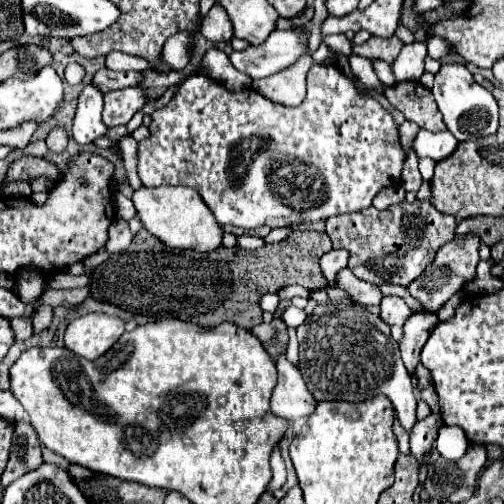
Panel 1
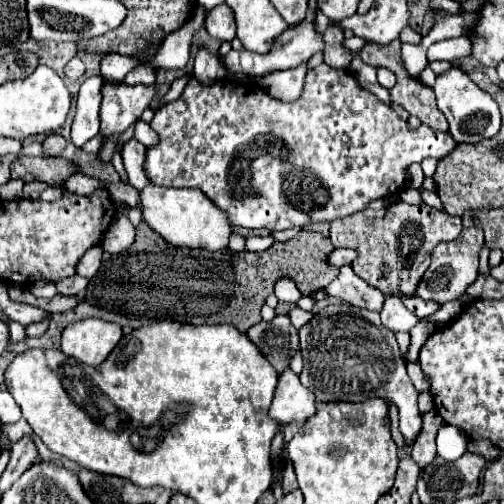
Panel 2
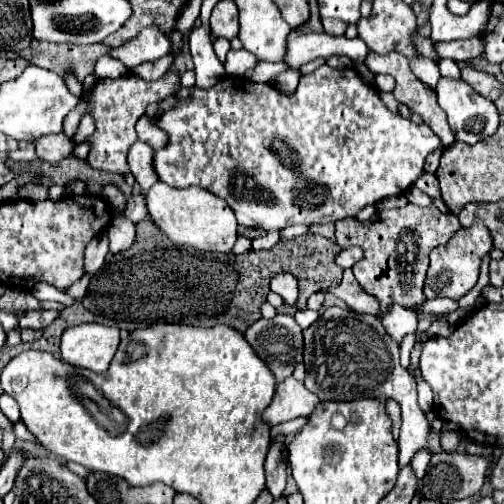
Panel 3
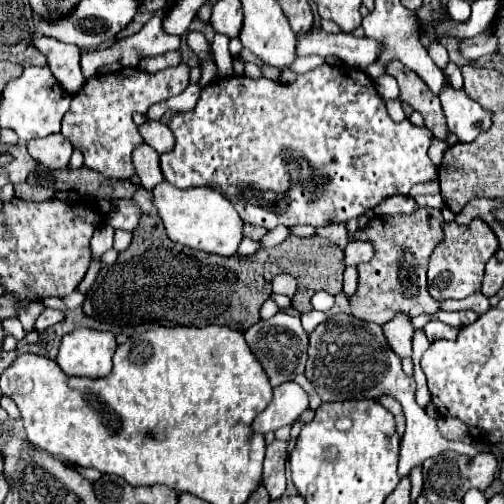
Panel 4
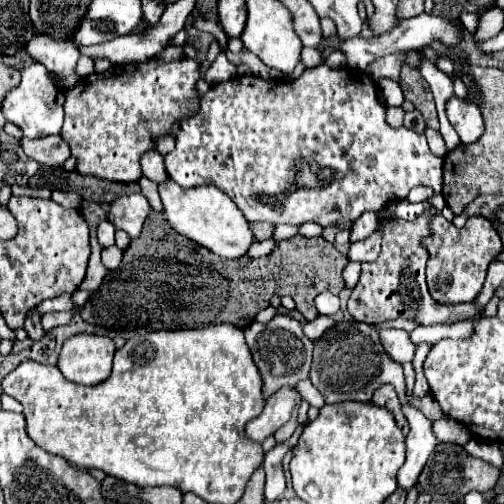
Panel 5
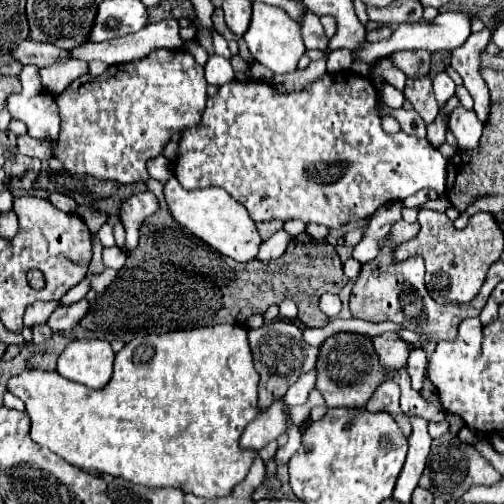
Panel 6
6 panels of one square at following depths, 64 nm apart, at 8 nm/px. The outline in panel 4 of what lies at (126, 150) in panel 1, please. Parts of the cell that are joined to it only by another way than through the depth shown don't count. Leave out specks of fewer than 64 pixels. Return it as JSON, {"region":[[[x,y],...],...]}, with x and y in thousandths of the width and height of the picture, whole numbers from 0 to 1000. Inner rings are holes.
{"region":[[[294,286],[274,290],[262,306],[262,317],[266,317],[270,345],[278,349],[282,365],[294,377],[302,377],[310,365],[317,365],[325,357],[325,345],[317,341],[317,306],[310,298],[302,298]]]}

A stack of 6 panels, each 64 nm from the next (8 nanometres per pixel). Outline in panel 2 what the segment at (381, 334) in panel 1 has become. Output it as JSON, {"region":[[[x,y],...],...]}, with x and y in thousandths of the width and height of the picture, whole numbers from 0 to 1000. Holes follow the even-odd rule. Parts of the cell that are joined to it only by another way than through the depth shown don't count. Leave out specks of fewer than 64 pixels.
{"region":[[[687,599],[655,603],[595,655],[595,694],[603,710],[595,754],[627,782],[631,798],[714,798],[726,790],[762,790],[794,813],[794,857],[806,877],[802,893],[825,877],[837,853],[837,821],[825,806],[829,778],[806,742],[790,679],[782,663],[758,647],[754,623],[702,611]],[[750,683],[758,683],[758,694],[750,694]],[[726,687],[734,687],[730,702]]]}

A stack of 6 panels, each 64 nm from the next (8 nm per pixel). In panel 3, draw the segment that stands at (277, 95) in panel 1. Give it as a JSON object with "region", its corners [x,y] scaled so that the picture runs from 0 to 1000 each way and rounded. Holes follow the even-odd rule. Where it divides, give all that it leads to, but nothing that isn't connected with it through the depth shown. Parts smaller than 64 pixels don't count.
{"region":[[[567,139],[567,143],[552,147],[540,159],[540,167],[548,175],[556,175],[563,187],[579,187],[587,179],[587,171],[591,171],[591,159],[595,159],[595,143],[591,139]]]}

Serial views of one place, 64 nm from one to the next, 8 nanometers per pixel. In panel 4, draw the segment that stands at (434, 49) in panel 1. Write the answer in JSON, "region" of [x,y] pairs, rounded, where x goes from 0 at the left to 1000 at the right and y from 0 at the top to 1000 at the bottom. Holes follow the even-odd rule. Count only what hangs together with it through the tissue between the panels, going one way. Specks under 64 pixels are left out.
{"region":[[[948,67],[940,75],[929,75],[917,91],[913,91],[917,107],[929,119],[948,119],[956,111],[980,107],[988,99],[988,75],[984,71],[964,71],[964,67]]]}

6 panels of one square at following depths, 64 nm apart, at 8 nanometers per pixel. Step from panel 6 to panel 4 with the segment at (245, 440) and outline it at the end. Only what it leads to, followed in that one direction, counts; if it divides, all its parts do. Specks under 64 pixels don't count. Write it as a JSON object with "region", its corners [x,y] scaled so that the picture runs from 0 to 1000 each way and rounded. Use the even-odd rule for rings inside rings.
{"region":[[[583,758],[556,762],[544,774],[536,802],[500,837],[500,857],[532,861],[556,845],[579,841],[611,810],[611,782]]]}

